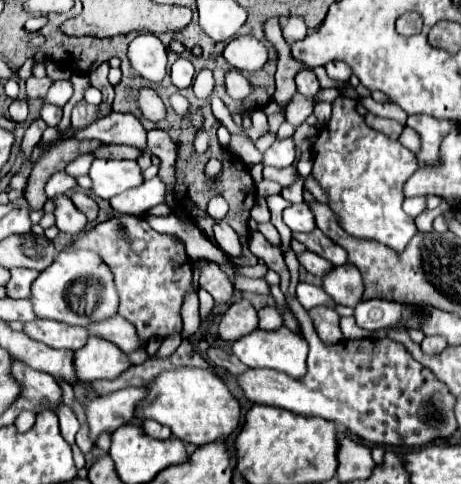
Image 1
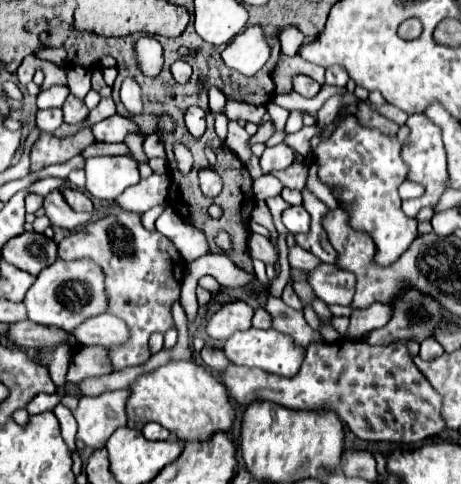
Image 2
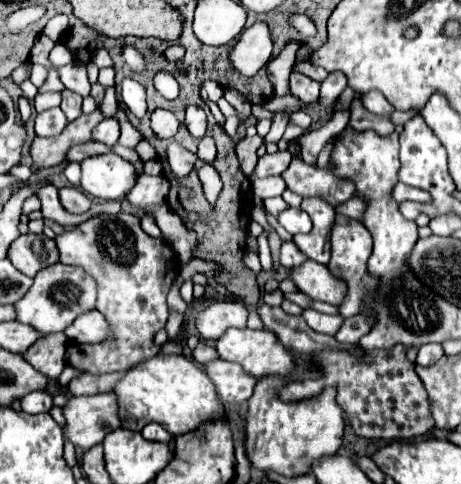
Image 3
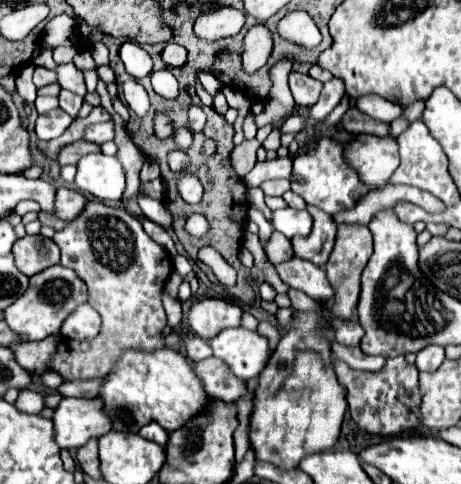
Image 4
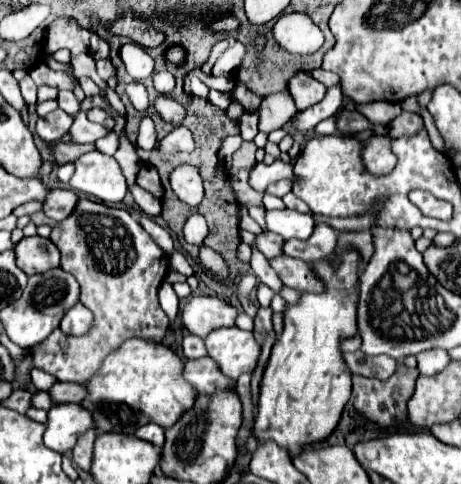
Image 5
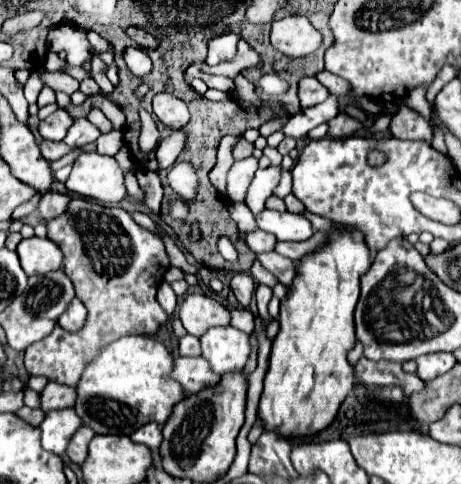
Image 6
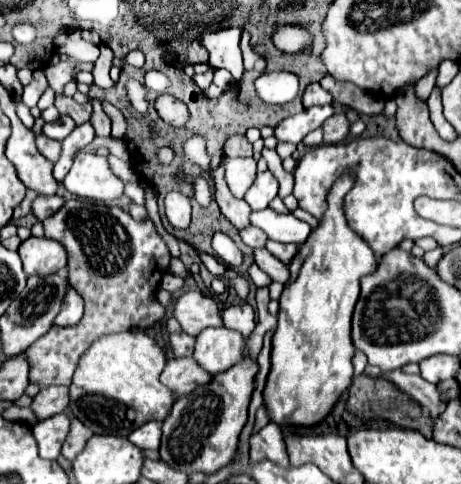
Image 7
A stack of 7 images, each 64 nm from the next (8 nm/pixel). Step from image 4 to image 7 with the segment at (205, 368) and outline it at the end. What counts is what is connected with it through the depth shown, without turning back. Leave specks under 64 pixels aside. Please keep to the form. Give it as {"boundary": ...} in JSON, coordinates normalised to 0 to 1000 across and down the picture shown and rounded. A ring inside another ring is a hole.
{"boundary":[[[369,740],[347,773],[347,789],[364,798],[382,818],[416,810],[425,798],[456,789],[456,773],[443,769],[421,740]]]}

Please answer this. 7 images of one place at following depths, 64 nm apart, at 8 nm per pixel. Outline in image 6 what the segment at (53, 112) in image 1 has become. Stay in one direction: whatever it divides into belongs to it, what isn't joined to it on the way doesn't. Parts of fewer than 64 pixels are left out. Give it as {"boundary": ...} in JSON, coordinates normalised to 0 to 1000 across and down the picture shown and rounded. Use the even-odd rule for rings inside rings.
{"boundary":[[[126,223],[117,236],[108,236],[100,248],[87,252],[87,277],[100,289],[139,289],[143,273],[156,256],[161,256],[161,248],[134,223]]]}

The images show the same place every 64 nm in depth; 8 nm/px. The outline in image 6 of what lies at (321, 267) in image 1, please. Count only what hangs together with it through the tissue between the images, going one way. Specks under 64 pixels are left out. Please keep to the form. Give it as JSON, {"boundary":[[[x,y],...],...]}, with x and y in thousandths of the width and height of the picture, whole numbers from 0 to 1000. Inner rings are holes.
{"boundary":[[[547,475],[547,479],[534,479],[534,504],[560,525],[560,521],[586,521],[594,517],[594,504],[599,504],[599,492],[573,475]]]}

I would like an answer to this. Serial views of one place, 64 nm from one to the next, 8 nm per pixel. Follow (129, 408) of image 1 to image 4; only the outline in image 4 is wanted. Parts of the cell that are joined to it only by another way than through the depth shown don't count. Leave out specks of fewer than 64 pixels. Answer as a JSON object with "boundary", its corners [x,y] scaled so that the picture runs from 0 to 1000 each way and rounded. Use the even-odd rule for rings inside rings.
{"boundary":[[[134,822],[117,847],[117,913],[130,926],[161,934],[195,905],[217,905],[243,884],[243,872],[221,851],[221,831],[200,822]]]}

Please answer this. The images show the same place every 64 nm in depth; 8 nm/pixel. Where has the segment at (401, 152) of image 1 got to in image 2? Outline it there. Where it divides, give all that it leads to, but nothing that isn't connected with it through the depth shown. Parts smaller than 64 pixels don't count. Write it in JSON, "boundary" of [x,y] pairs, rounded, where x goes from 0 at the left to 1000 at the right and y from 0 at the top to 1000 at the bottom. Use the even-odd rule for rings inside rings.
{"boundary":[[[751,240],[720,281],[685,306],[685,331],[694,339],[690,368],[711,384],[733,384],[733,417],[759,442],[759,463],[772,475],[798,479],[816,504],[811,541],[824,550],[855,545],[872,521],[881,521],[907,488],[907,459],[876,446],[863,409],[863,384],[885,355],[868,326],[868,293],[859,281],[833,281],[811,264],[790,264],[768,240]]]}

